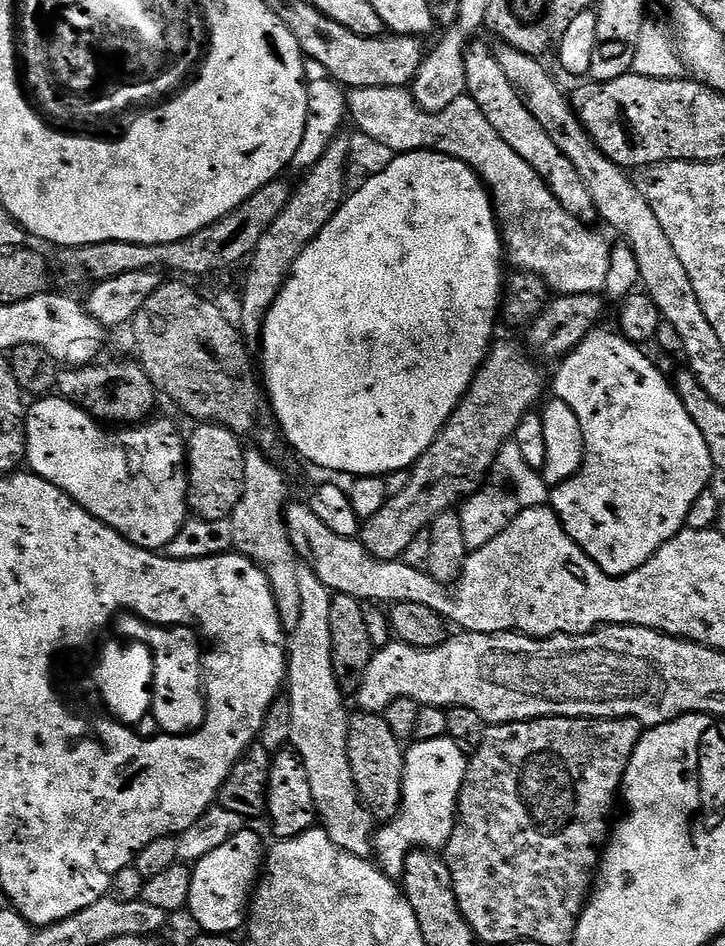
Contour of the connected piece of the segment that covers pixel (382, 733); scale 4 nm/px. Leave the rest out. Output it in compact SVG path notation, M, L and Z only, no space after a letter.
M357 711L348 722L348 753L360 799L372 814L373 821L387 822L400 812L404 800L404 753L394 730L375 712Z

